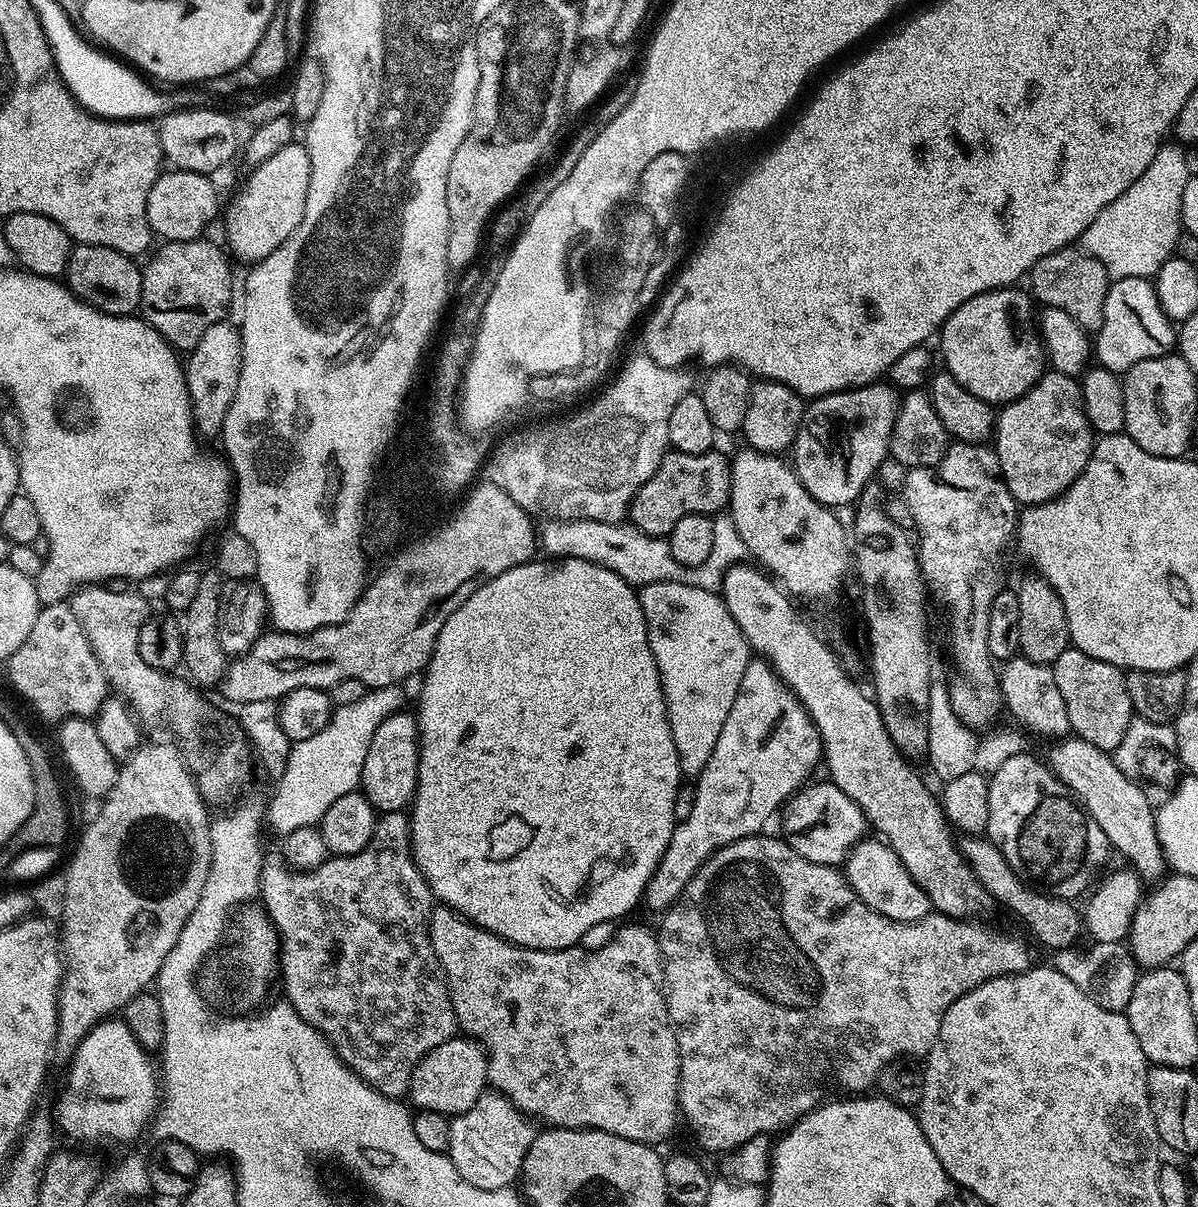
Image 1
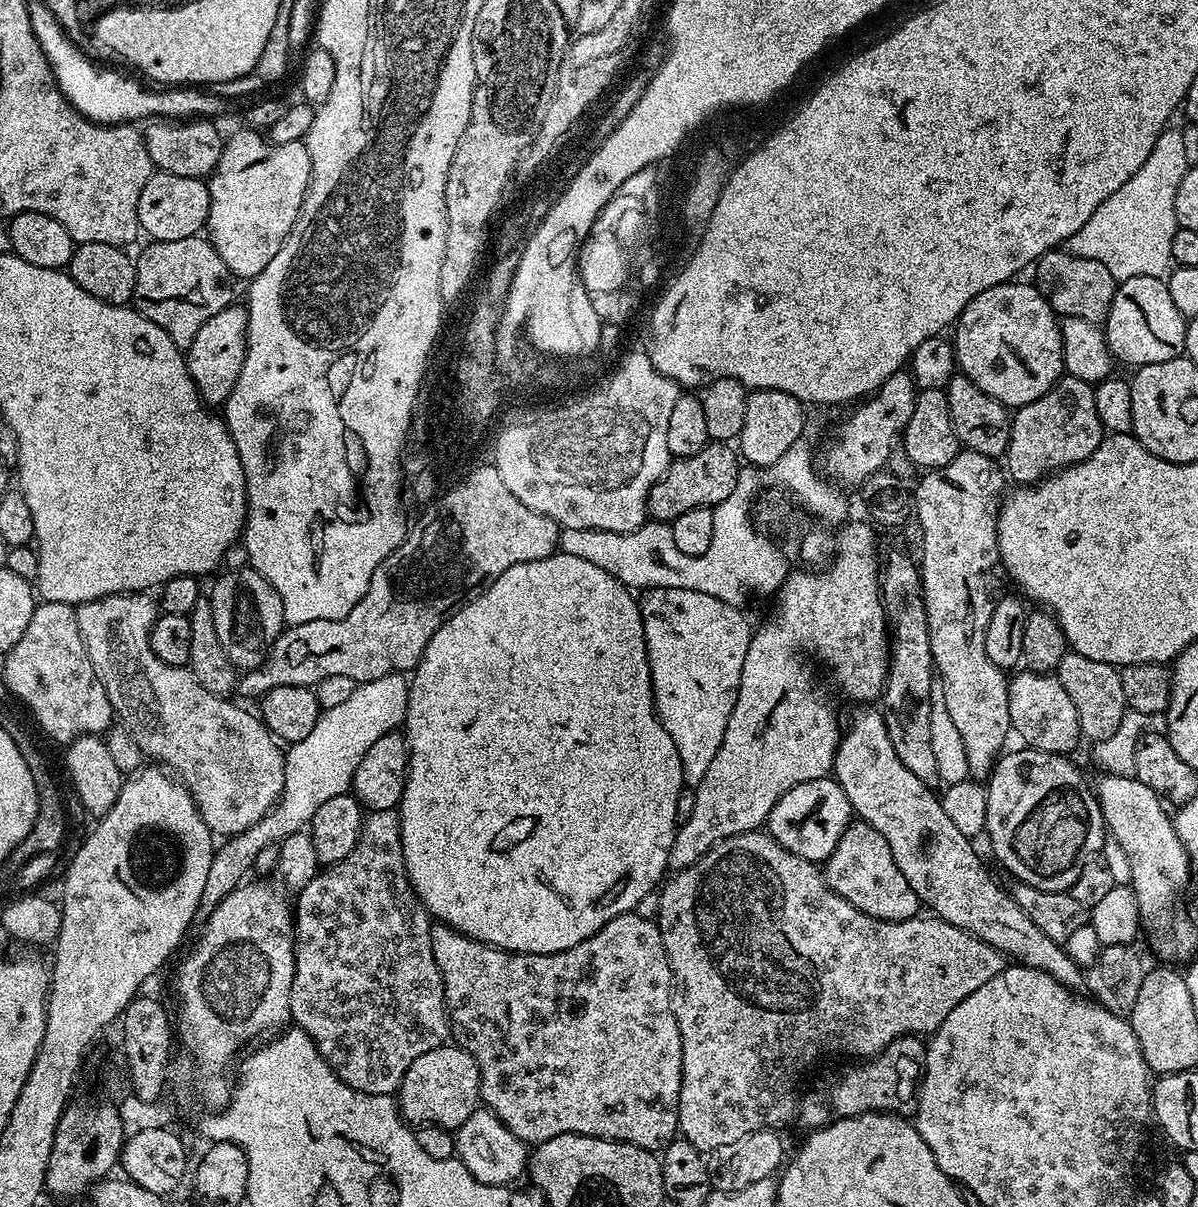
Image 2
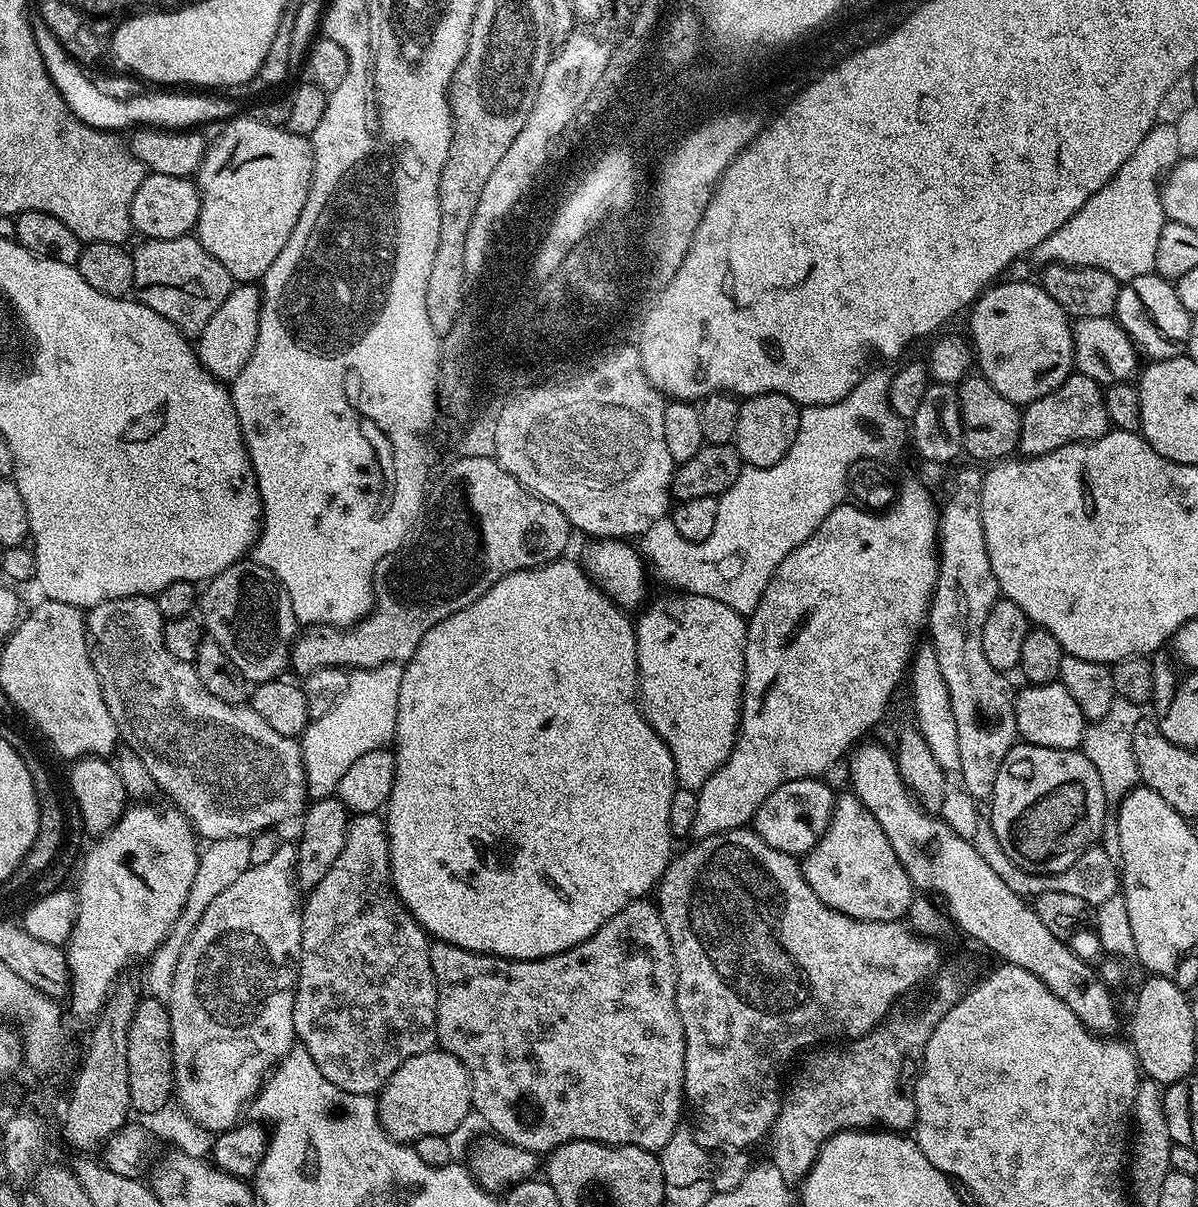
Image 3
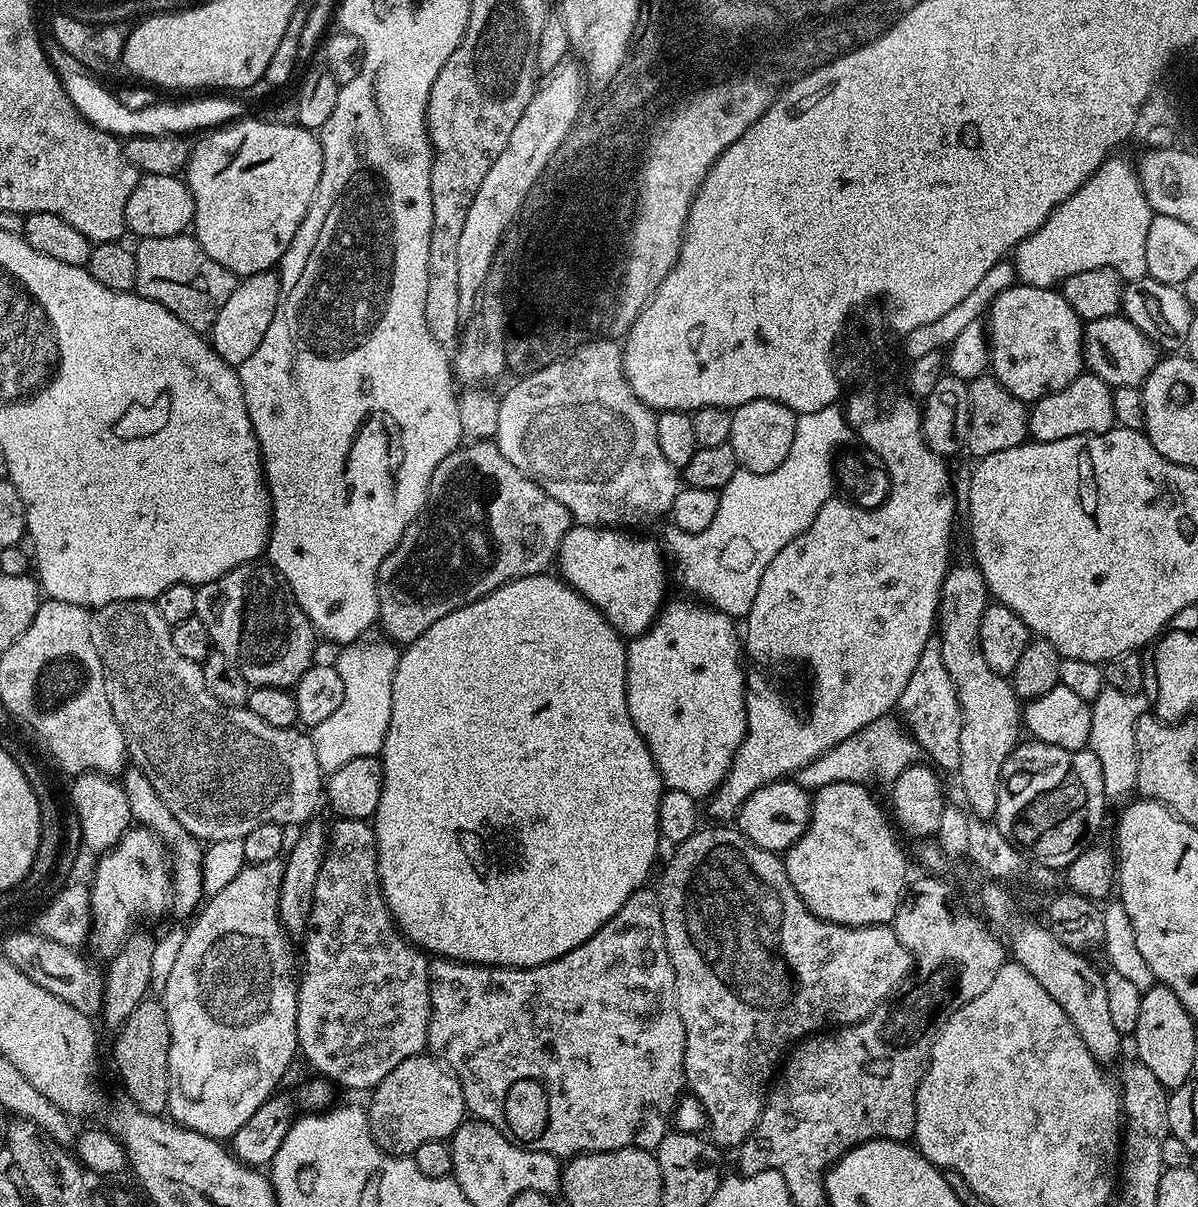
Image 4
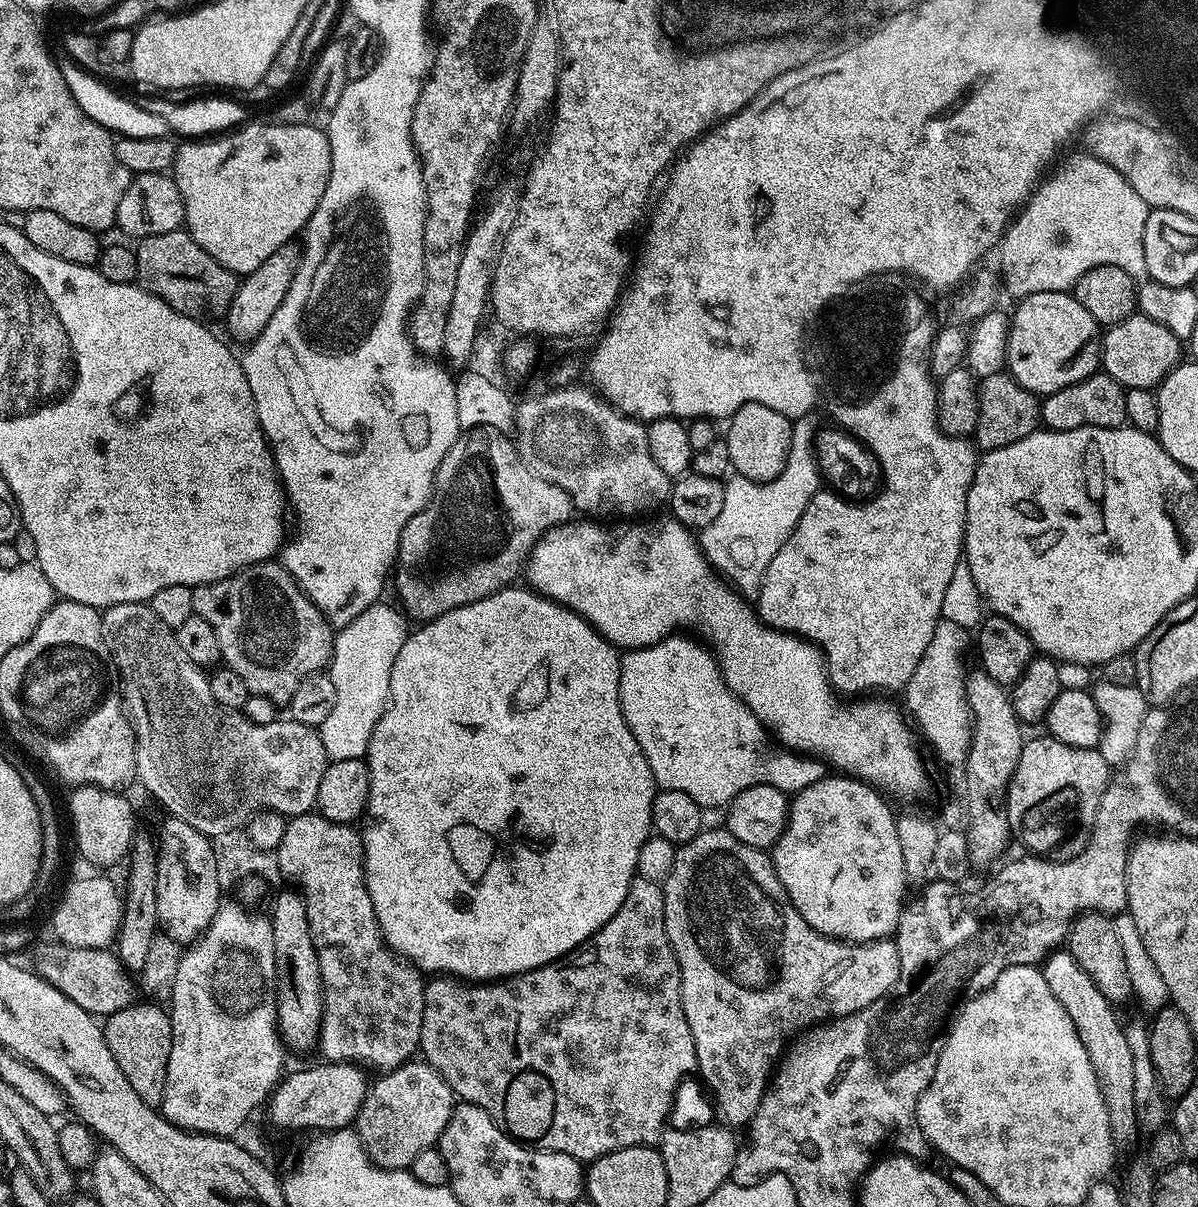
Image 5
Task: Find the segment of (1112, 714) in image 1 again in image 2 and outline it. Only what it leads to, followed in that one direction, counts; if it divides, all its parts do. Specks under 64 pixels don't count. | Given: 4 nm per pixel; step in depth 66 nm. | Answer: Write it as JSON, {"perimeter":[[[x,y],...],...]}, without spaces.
{"perimeter":[[[1069,650],[1062,658],[1062,662],[1058,662],[1054,674],[1062,682],[1066,694],[1070,694],[1074,710],[1078,710],[1078,726],[1085,741],[1097,742],[1115,734],[1126,711],[1122,678],[1117,665],[1094,662],[1094,658],[1086,658],[1086,654]]]}

